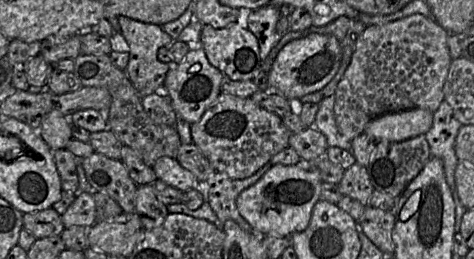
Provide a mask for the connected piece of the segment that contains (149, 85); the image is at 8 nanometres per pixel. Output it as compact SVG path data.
M119 16L118 22L121 35L126 42L126 51L129 54L125 72L138 96L142 99L151 93L162 92L170 64L161 62L157 57L157 51L162 46L169 49L174 40L162 29L161 25L140 22L126 16Z

